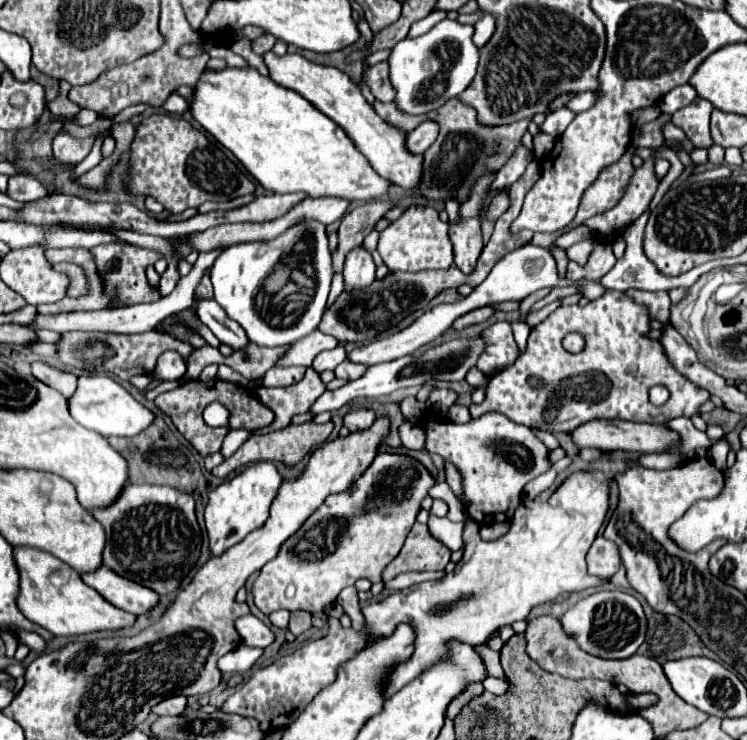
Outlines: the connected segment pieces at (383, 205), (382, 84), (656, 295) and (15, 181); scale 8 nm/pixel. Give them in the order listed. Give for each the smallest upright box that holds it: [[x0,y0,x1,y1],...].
[[331,201,391,273],[365,61,395,101],[623,289,669,323],[7,175,47,203]]

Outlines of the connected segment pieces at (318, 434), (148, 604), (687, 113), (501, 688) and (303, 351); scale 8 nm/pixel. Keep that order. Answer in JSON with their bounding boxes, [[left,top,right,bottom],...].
[[211,421,333,477],[81,567,159,615],[673,97,713,147],[483,677,507,695],[275,331,339,367]]

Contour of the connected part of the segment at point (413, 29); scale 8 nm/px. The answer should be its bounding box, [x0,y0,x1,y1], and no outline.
[408,10,447,37]

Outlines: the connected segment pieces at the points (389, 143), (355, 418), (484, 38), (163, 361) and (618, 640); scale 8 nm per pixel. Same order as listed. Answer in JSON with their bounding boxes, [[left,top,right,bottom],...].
[[263,51,423,191],[343,409,375,433],[473,15,495,47],[153,351,187,381],[559,591,647,659]]

